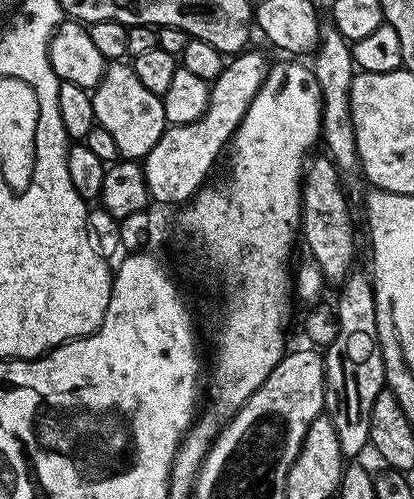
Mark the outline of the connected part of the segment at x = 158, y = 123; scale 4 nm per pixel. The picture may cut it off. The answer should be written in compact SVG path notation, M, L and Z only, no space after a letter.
M115 60L107 67L101 80L91 94L91 103L95 113L95 121L117 143L117 152L123 160L142 160L147 153L161 140L167 131L168 121L160 95L149 92L145 84L141 84L134 65L123 60Z

